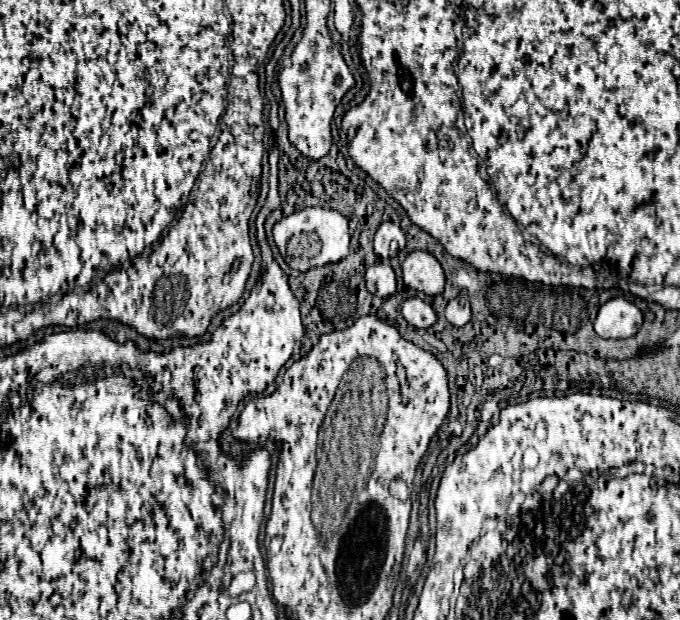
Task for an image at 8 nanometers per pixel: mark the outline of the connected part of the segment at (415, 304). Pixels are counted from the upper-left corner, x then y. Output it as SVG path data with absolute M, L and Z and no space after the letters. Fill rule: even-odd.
M418 297L406 299L406 303L402 305L402 315L404 315L404 319L406 319L410 325L414 325L414 327L418 327L418 329L428 329L428 327L432 327L432 325L438 321L438 315L436 315L436 311L432 309L432 305L424 303L424 301L418 299Z

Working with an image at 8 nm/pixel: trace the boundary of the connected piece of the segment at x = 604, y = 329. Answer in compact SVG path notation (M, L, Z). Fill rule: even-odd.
M624 297L606 301L594 321L594 331L604 339L628 339L636 335L640 327L642 311Z

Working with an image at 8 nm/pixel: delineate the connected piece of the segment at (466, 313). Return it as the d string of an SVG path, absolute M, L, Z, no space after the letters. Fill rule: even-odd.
M462 289L458 297L454 297L448 305L446 305L446 319L454 325L454 327L464 327L472 317L470 311L470 301L468 301L468 293Z

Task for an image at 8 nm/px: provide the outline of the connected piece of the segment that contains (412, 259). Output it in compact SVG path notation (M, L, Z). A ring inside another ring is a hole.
M412 251L402 263L404 283L422 295L440 295L444 291L444 271L428 251Z

